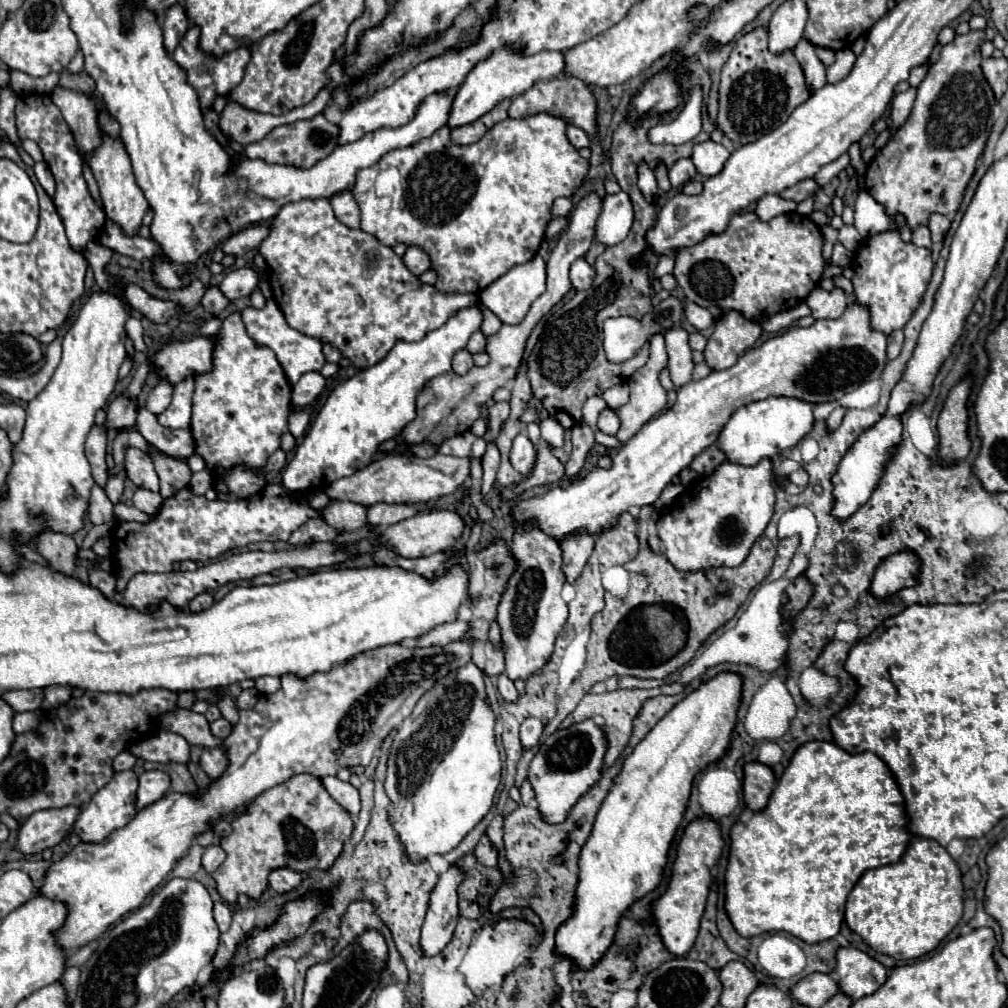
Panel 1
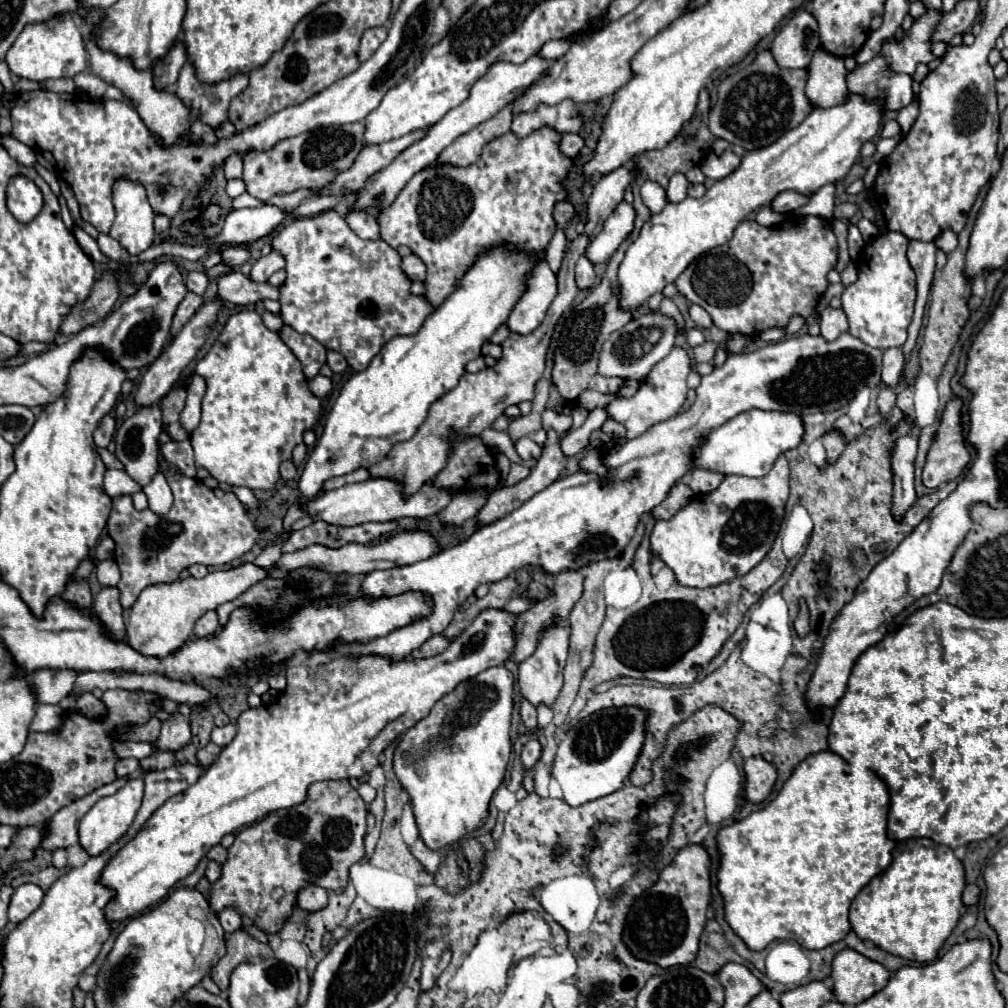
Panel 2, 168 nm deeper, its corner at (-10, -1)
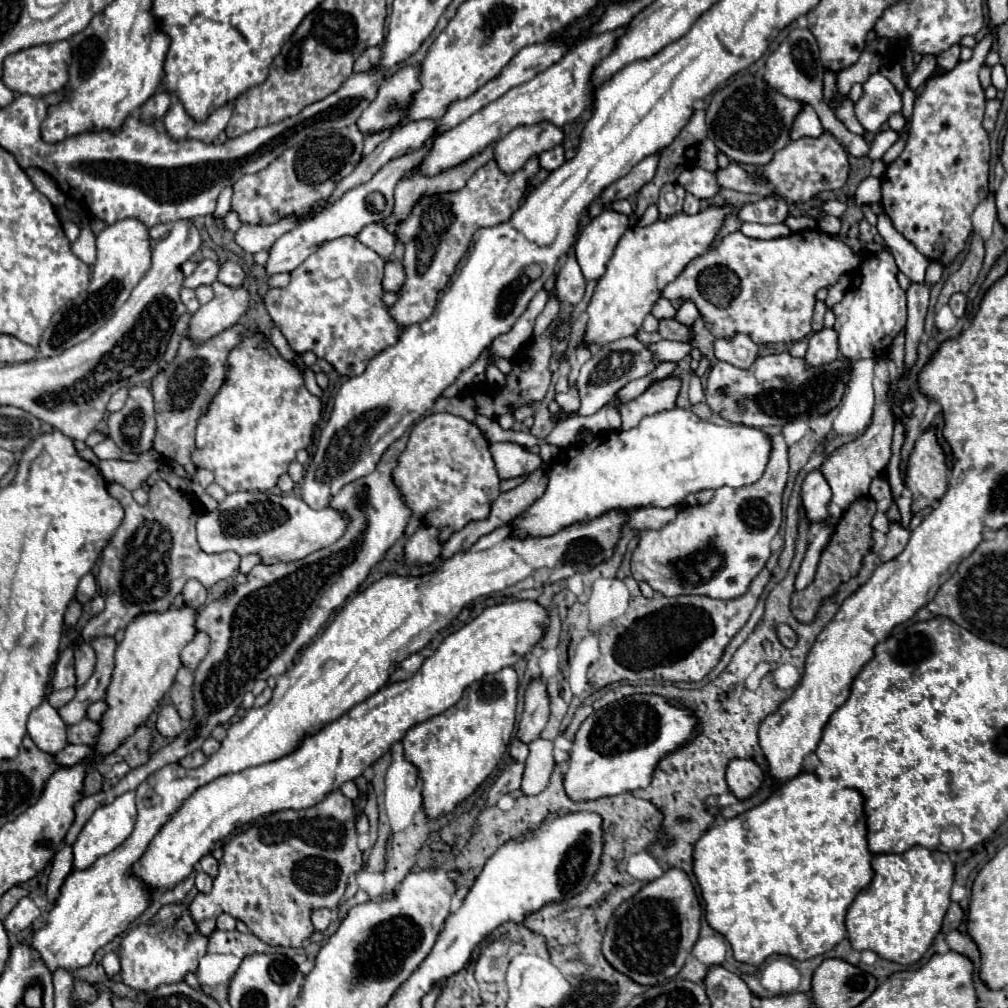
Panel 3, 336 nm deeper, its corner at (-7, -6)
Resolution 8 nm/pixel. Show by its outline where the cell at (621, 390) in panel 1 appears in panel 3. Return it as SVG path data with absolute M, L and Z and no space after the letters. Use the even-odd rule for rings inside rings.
M575 392L557 394L557 396L555 396L555 402L557 402L563 410L567 410L567 412L571 412L571 410L579 410L579 398L577 398Z

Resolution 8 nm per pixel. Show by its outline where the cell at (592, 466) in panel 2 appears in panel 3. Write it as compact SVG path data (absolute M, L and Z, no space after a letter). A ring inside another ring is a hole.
M671 408L657 412L653 416L645 416L631 430L617 430L597 434L597 438L589 444L573 444L549 466L549 482L545 494L535 500L523 514L511 520L511 538L531 538L531 536L553 536L559 530L595 520L611 510L637 510L647 506L669 508L681 504L687 494L699 490L717 490L721 486L747 486L757 482L763 476L771 452L769 436L759 428L749 428L743 424L727 424L719 426L707 420L701 420L691 410Z

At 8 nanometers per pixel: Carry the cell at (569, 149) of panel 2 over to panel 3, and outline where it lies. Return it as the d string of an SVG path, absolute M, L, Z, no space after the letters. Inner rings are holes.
M557 146L557 148L551 148L551 150L547 150L547 152L541 152L541 156L539 156L541 168L545 168L545 170L549 170L549 172L555 170L555 168L559 168L563 162L565 162L563 146Z

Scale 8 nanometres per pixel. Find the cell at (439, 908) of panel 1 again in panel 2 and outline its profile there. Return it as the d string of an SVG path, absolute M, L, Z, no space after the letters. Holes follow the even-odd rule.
M444 949L442 957L422 957L422 977L420 977L422 991L430 989L436 983L438 975L448 967L450 959L452 959L452 951L450 949Z

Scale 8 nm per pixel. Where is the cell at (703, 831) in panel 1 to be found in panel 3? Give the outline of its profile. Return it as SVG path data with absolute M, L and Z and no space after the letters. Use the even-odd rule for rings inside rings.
M669 868L661 878L645 884L633 898L617 906L603 934L603 956L633 982L655 986L683 968L699 938L699 920L701 906L689 878L685 872Z

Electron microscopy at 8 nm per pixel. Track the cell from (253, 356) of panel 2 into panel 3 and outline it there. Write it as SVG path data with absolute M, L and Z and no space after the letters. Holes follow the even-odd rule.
M261 336L253 340L245 340L239 344L227 360L227 384L217 392L211 402L211 408L205 416L201 416L197 426L197 448L193 454L193 462L199 468L207 468L215 474L215 482L225 488L229 494L239 490L271 490L279 476L287 472L289 464L295 460L297 450L307 448L313 440L315 424L321 418L321 400L313 396L299 374L299 370L283 360L279 352L269 346L267 350L259 348Z

